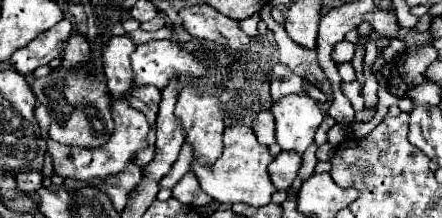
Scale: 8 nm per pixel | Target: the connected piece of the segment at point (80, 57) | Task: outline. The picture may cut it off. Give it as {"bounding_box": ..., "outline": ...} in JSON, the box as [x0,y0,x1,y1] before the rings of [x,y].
{"bounding_box":[62,33,90,67],"outline":[[[72,33],[68,39],[68,45],[64,49],[62,65],[64,67],[74,67],[78,63],[88,63],[90,61],[90,45],[82,33]]]}

